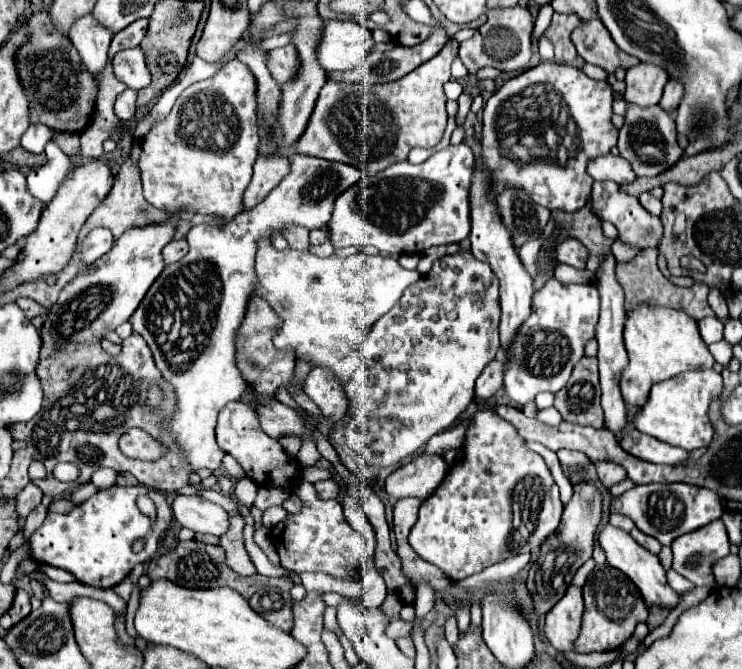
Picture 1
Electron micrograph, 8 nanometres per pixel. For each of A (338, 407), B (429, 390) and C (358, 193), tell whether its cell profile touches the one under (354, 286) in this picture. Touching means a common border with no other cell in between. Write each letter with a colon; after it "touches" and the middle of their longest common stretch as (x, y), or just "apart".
A: touches (328, 372)
B: touches (361, 347)
C: touches (383, 253)

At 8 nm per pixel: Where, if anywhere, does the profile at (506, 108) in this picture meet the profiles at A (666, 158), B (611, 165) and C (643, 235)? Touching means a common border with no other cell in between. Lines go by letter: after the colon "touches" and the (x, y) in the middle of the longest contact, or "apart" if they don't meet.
A: touches (617, 137)
B: touches (592, 159)
C: touches (591, 188)

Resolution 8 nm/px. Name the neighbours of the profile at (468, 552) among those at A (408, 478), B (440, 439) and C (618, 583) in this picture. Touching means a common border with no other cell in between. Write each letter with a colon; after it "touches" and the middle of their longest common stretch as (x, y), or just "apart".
A: touches (439, 484)
B: touches (464, 434)
C: apart

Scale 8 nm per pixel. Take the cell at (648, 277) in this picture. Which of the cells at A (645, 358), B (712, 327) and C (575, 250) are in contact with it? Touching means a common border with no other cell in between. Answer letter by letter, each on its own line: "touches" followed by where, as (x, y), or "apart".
A: touches (666, 306)
B: touches (705, 317)
C: apart

